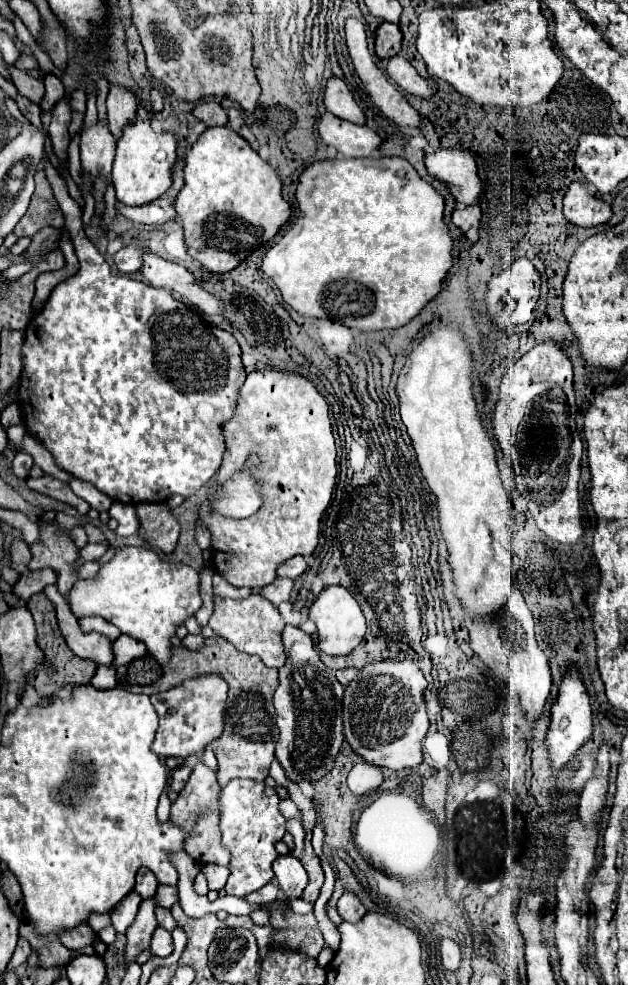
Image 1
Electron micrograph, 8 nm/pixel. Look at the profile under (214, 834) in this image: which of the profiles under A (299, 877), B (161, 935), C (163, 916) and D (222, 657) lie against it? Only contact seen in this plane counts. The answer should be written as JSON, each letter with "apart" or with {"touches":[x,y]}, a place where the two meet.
{"A":"apart","B":"apart","C":"apart","D":{"touches":[217,780]}}

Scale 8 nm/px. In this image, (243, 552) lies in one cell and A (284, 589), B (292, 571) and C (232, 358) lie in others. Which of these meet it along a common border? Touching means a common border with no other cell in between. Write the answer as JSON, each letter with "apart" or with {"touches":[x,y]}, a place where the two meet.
{"A":{"touches":[269,582]},"B":{"touches":[284,561]},"C":{"touches":[222,428]}}

